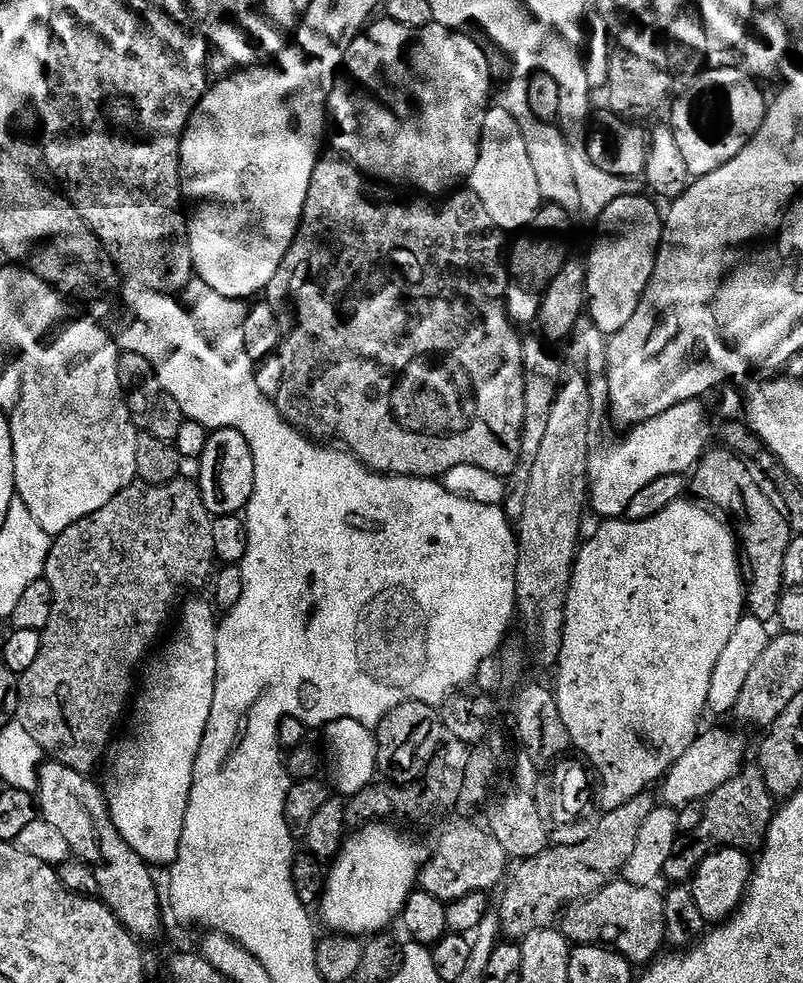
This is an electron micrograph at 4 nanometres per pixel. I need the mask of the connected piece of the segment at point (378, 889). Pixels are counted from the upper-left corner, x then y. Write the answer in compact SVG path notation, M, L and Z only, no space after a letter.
M375 822L353 831L345 839L335 860L331 861L324 881L324 895L318 911L327 931L341 936L371 938L388 930L406 906L406 898L417 887L422 867L422 855L404 836L399 836L387 823Z

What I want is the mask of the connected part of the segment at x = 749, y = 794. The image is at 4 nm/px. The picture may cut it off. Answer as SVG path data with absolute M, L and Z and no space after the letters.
M745 767L737 776L730 778L730 782L718 786L718 790L714 790L714 794L703 801L698 826L693 832L683 833L674 842L670 858L666 858L663 879L669 880L667 883L672 886L687 885L701 862L720 848L736 848L749 854L763 849L774 815L772 803L772 791L766 786L759 767Z

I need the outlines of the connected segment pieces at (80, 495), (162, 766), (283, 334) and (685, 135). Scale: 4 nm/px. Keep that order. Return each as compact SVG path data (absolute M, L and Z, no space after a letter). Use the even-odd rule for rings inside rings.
M72 324L65 330L64 340L51 340L49 339L47 342L41 344L40 347L32 349L30 355L23 361L20 374L22 392L26 400L28 396L29 406L40 409L37 412L11 413L10 423L12 426L12 445L14 446L16 495L26 506L26 510L30 510L30 514L34 514L34 522L38 522L38 526L42 526L42 530L46 530L49 536L55 538L70 526L74 526L74 522L78 522L82 518L94 514L94 510L102 510L102 506L106 506L106 502L110 502L110 498L114 498L122 489L129 487L136 480L136 438L138 428L130 418L128 407L122 394L122 386L118 382L118 362L122 353L117 341L113 337L111 340L102 329L95 328L92 324ZM60 393L68 396L68 410L62 411L60 416L51 416L48 413L52 408L51 398Z
M207 599L204 600L192 600L185 606L180 616L180 625L176 628L176 637L155 653L156 661L148 669L143 669L144 685L141 688L139 685L138 695L130 708L132 725L128 733L124 737L121 735L106 753L102 791L108 801L108 812L112 815L118 834L122 834L125 842L150 866L170 866L176 860L190 802L194 766L202 738L206 734L206 726L210 722L217 674L218 616L213 605Z
M321 158L316 161L314 174L310 174L306 206L300 215L300 228L292 240L286 258L282 258L282 266L278 266L278 274L270 278L266 289L266 303L274 310L274 318L280 331L280 415L293 428L321 436L316 437L321 441L341 440L345 444L341 445L369 472L382 476L443 478L446 470L454 470L454 466L478 466L482 470L490 470L490 474L495 476L511 477L520 460L522 414L526 402L522 358L524 340L508 319L506 303L510 264L506 259L506 248L504 252L505 233L501 232L494 218L486 214L486 206L482 206L480 199L470 190L457 191L439 202L429 202L424 198L416 198L420 200L412 200L409 204L403 204L400 200L375 200L368 193L369 181L360 169L343 158L332 159L336 160Z
M705 67L704 71L687 85L688 93L680 97L672 108L672 140L678 154L682 156L682 162L686 166L689 177L699 178L714 174L726 162L738 158L742 150L756 137L760 127L764 125L764 119L768 113L769 101L764 100L764 92L759 83L744 71L743 67L736 68L712 68Z

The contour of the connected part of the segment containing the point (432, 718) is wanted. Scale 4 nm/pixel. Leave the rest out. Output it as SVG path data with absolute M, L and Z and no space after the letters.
M406 702L396 706L376 725L374 731L378 750L376 767L379 775L394 785L413 785L438 755L444 739L439 711L433 705L422 702Z

